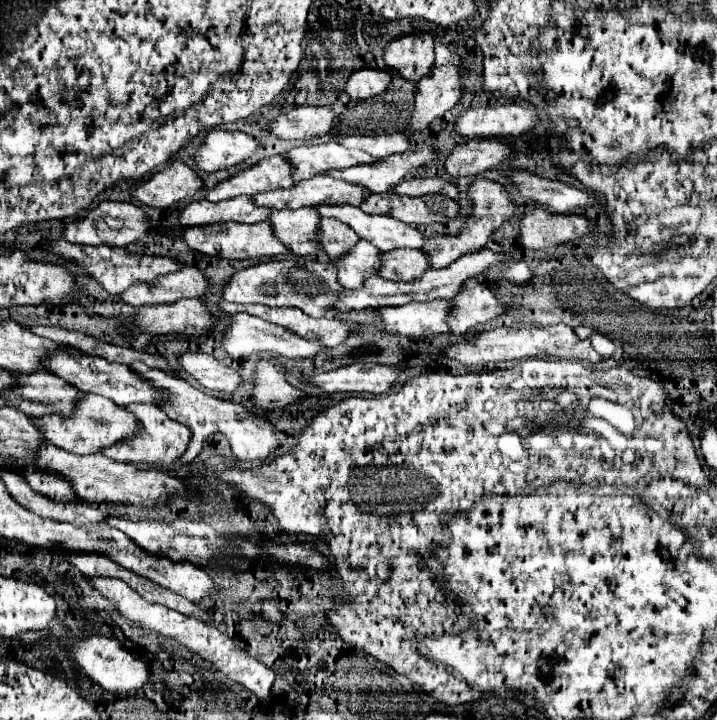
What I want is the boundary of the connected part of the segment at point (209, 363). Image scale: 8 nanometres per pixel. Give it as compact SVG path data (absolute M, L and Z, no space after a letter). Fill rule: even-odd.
M197 350L183 352L179 354L179 362L187 374L191 374L201 386L209 390L235 392L243 384L237 370L221 364L217 358L205 352L197 352Z

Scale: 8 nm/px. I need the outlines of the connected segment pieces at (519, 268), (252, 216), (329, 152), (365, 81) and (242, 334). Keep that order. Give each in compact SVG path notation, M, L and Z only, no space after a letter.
M511 262L511 264L507 264L503 276L513 284L523 284L531 278L531 270L527 268L525 262Z
M231 198L223 202L197 200L191 202L181 214L181 226L205 226L213 222L243 222L255 224L267 220L271 214L269 206L255 206L251 198Z
M327 142L319 146L299 146L285 152L293 164L293 180L307 180L317 174L325 174L327 170L345 170L351 166L359 166L361 162L375 162L369 154L361 150L349 150L337 142Z
M361 68L349 76L345 92L355 100L367 100L383 94L393 80L393 74L377 68Z
M235 314L227 322L227 330L223 336L223 348L231 358L247 358L257 352L271 352L275 356L287 358L287 360L311 360L319 352L325 350L325 346L319 346L319 342L311 342L305 338L299 338L299 334L291 334L291 330L283 330L283 326L275 326L267 320L261 320L251 314Z

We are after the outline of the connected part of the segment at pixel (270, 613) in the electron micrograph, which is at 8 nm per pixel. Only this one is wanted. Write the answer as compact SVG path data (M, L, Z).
M265 598L263 600L263 604L261 604L261 616L263 616L263 620L273 622L273 624L281 624L283 618L285 618L285 614L279 608L279 602L273 600L273 598Z

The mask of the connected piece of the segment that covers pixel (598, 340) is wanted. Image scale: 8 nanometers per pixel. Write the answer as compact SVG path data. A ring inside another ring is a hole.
M577 328L575 332L577 332L579 338L587 338L587 340L591 340L591 346L593 346L601 356L609 358L609 356L613 354L615 346L613 346L613 342L611 342L605 334L599 334L599 332L591 330L591 328Z

